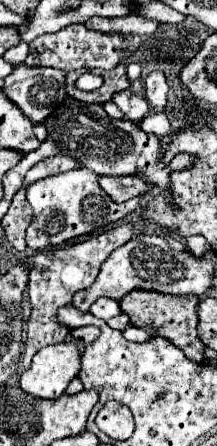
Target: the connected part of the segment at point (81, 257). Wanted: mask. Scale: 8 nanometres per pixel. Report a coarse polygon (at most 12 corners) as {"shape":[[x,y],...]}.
{"shape":[[130,223],[30,265],[32,315],[20,359],[62,343],[58,307],[90,287],[100,265],[138,235]]}

